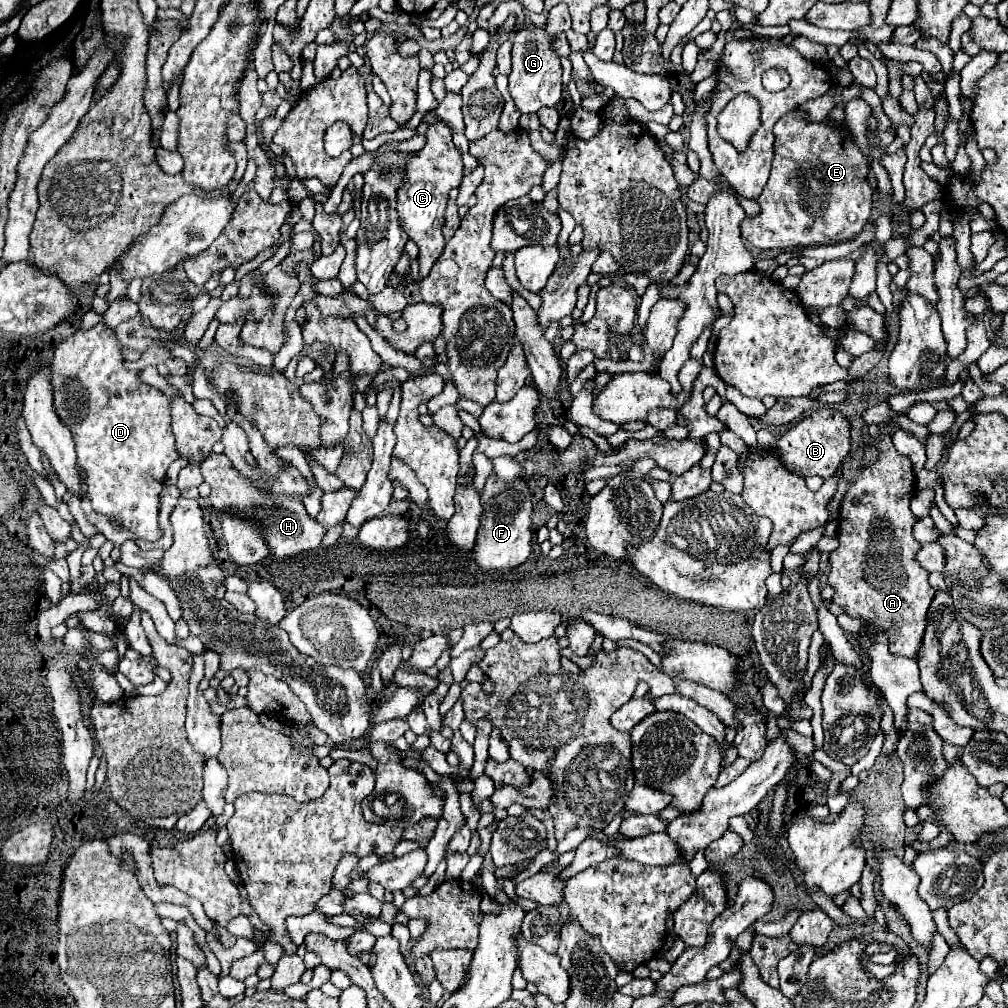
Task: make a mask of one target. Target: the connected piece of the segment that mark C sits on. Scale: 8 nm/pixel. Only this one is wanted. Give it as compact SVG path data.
M429 125L427 143L421 151L415 151L405 169L403 185L397 189L397 213L399 221L409 235L411 241L419 247L419 273L421 277L427 277L433 263L441 255L445 247L445 239L441 233L443 219L445 219L445 207L447 207L447 193L453 187L459 187L463 181L463 163L461 153L451 141L451 131L445 125Z

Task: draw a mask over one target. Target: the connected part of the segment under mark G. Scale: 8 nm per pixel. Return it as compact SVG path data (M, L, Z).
M533 23L513 35L513 69L509 73L509 95L515 101L515 107L527 115L535 113L541 107L553 107L561 99L561 63L559 55L551 51L553 35L547 35L543 27Z

